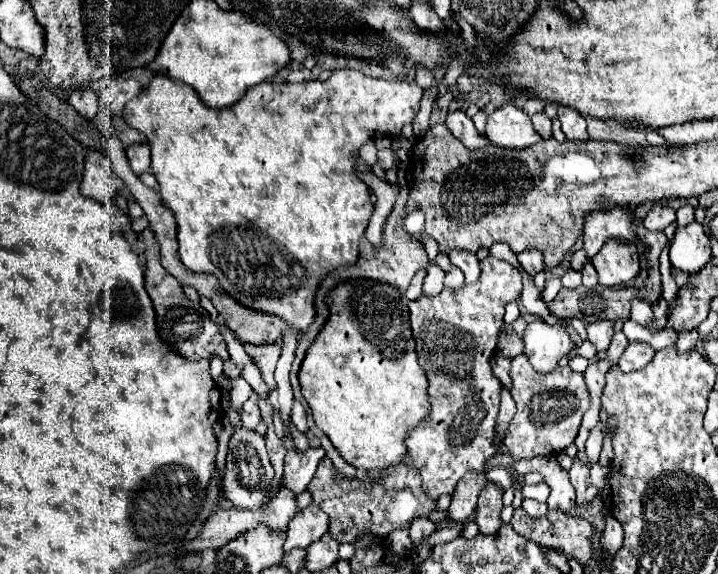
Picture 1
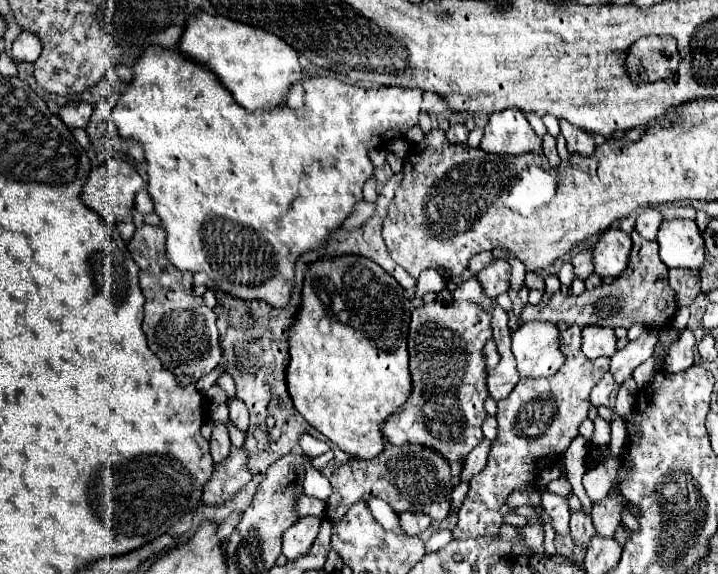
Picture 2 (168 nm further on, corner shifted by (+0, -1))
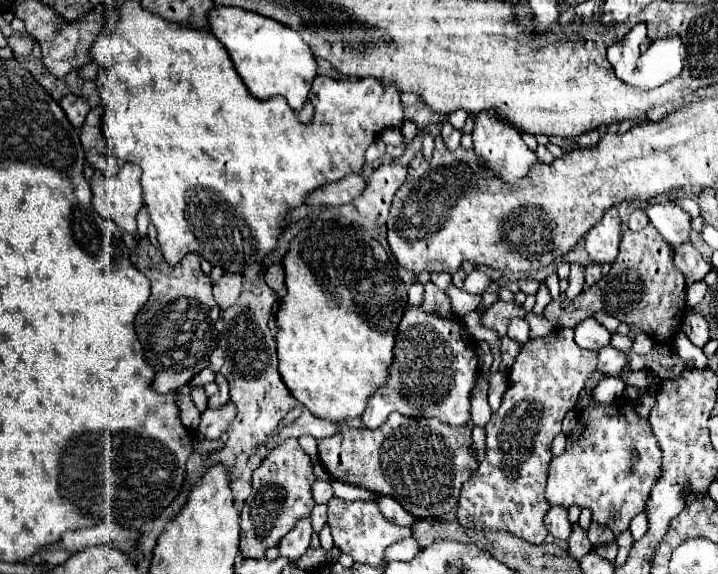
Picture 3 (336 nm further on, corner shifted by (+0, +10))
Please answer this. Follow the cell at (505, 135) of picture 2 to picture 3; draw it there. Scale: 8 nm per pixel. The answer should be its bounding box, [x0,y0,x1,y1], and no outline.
[472,112,538,182]

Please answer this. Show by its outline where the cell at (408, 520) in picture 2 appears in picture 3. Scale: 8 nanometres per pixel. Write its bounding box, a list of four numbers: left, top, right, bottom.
[376,496,414,526]

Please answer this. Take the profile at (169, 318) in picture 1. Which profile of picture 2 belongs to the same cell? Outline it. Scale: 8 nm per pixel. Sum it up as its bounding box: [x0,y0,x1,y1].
[128,225,222,383]

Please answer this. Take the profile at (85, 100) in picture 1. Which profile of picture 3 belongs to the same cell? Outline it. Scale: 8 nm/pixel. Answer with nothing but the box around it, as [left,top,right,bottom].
[60,96,90,128]

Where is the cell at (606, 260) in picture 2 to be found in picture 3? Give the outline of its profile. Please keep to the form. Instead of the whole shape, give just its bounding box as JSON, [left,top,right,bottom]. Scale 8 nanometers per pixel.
[586,208,620,264]

